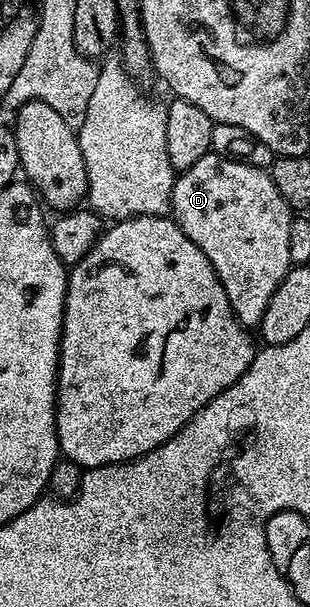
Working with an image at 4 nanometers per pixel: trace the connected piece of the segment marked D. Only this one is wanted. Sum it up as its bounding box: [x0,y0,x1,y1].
[172,151,294,327]

